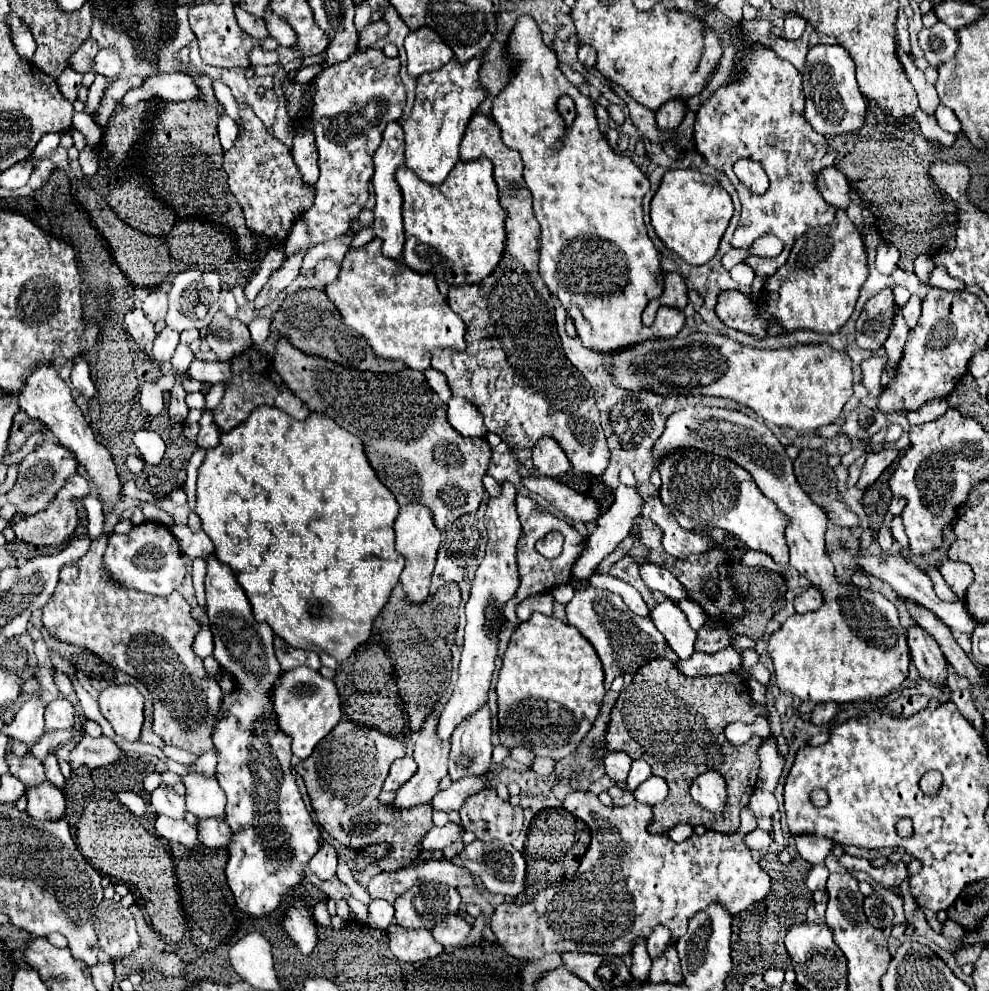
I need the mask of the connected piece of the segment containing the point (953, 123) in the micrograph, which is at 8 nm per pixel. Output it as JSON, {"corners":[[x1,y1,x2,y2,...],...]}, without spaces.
{"corners":[[939,106,937,112,935,112,935,118,939,122,939,126,951,134,959,134,961,132,961,122,959,118,955,116,955,112,951,108,945,108,945,106]]}

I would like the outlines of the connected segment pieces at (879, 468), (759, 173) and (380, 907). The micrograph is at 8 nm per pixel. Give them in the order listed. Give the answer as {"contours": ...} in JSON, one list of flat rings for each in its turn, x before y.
{"contours":[[[883,448,883,450,877,452,877,454,869,454,869,456,867,456,867,462,865,462,865,466,863,466,863,472,861,472,861,478,859,478,857,486,859,486,861,490,865,490,867,486,871,486,871,484,881,476,881,472,897,458,897,454,899,454,897,448]],[[737,160,733,166,737,178,755,194,765,194,769,188,769,178,763,174,763,168,755,160]],[[371,900,367,924,377,930,387,930,391,922,393,922,393,906,385,900]]]}

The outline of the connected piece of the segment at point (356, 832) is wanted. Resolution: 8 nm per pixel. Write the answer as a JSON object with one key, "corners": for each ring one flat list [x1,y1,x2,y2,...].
{"corners":[[339,722,329,736,325,736,313,750,313,754,301,760,295,770,301,774,311,806,317,816,317,824,343,846,353,850,367,850,375,844,387,844,387,856,379,862,379,868,399,870,409,866,419,856,419,840,431,830,431,806,395,810,389,804,379,802,385,774,395,758,405,756,405,744,397,738,385,736,373,728]]}

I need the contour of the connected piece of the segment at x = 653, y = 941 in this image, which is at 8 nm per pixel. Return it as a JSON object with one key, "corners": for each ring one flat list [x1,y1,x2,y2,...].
{"corners":[[663,926,655,928,655,930,651,932,651,936,647,938,649,956,651,956,651,958,657,958,657,956,667,948,667,944,671,944,671,942,675,942,675,938,671,936,669,928,663,928]]}

